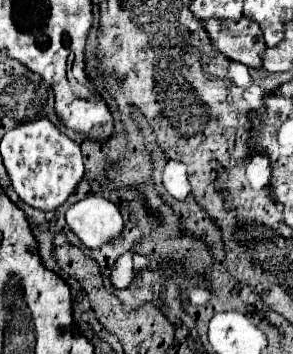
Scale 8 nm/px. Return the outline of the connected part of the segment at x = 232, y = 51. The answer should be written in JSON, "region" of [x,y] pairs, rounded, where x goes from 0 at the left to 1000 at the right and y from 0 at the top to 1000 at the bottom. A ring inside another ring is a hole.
{"region":[[[819,51],[812,62],[703,56],[696,79],[710,85],[717,113],[737,124],[737,136],[785,169],[819,175],[846,192],[894,192],[894,147],[908,141],[908,124],[874,62],[846,51]]]}

